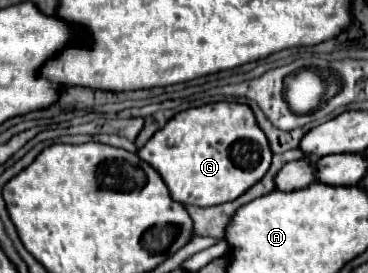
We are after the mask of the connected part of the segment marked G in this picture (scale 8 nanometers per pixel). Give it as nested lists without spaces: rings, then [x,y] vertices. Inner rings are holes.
[[[228,101],[178,113],[138,151],[138,155],[162,175],[176,201],[198,207],[234,201],[264,177],[272,161],[270,143],[258,127],[254,111],[244,103]]]

